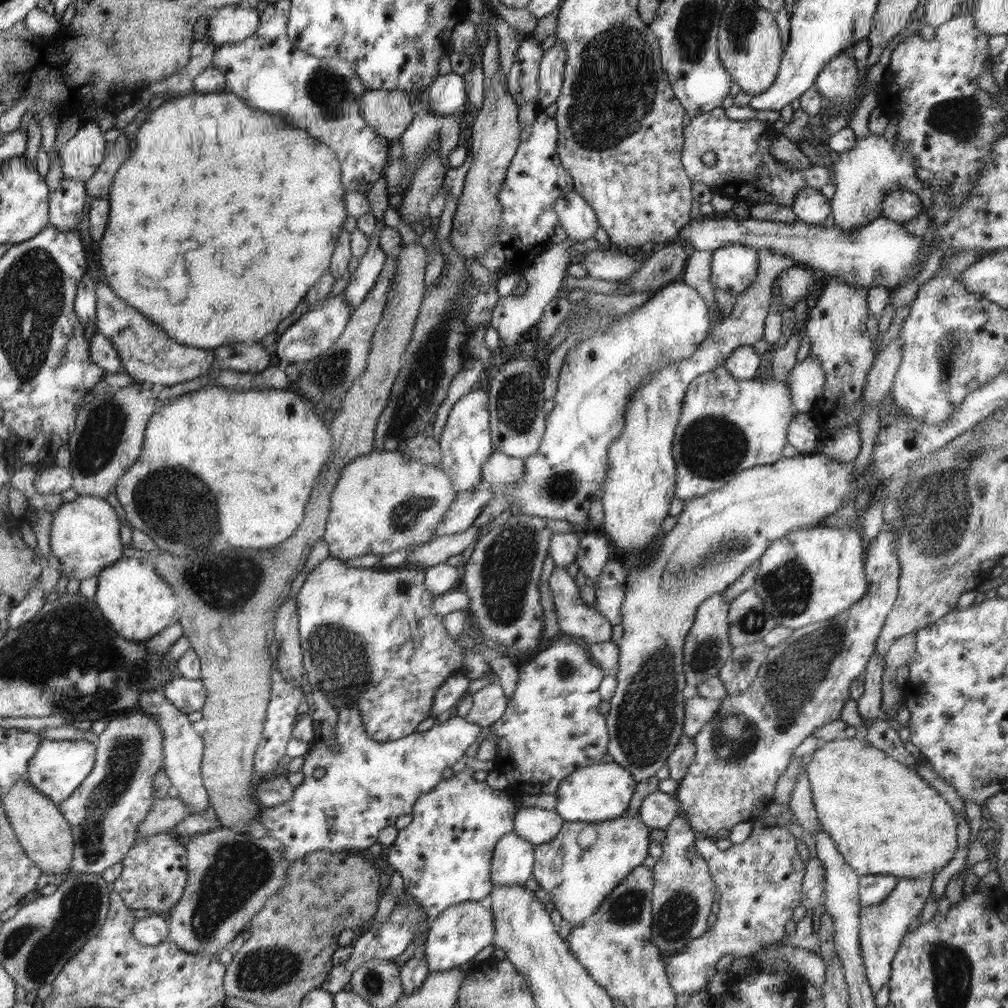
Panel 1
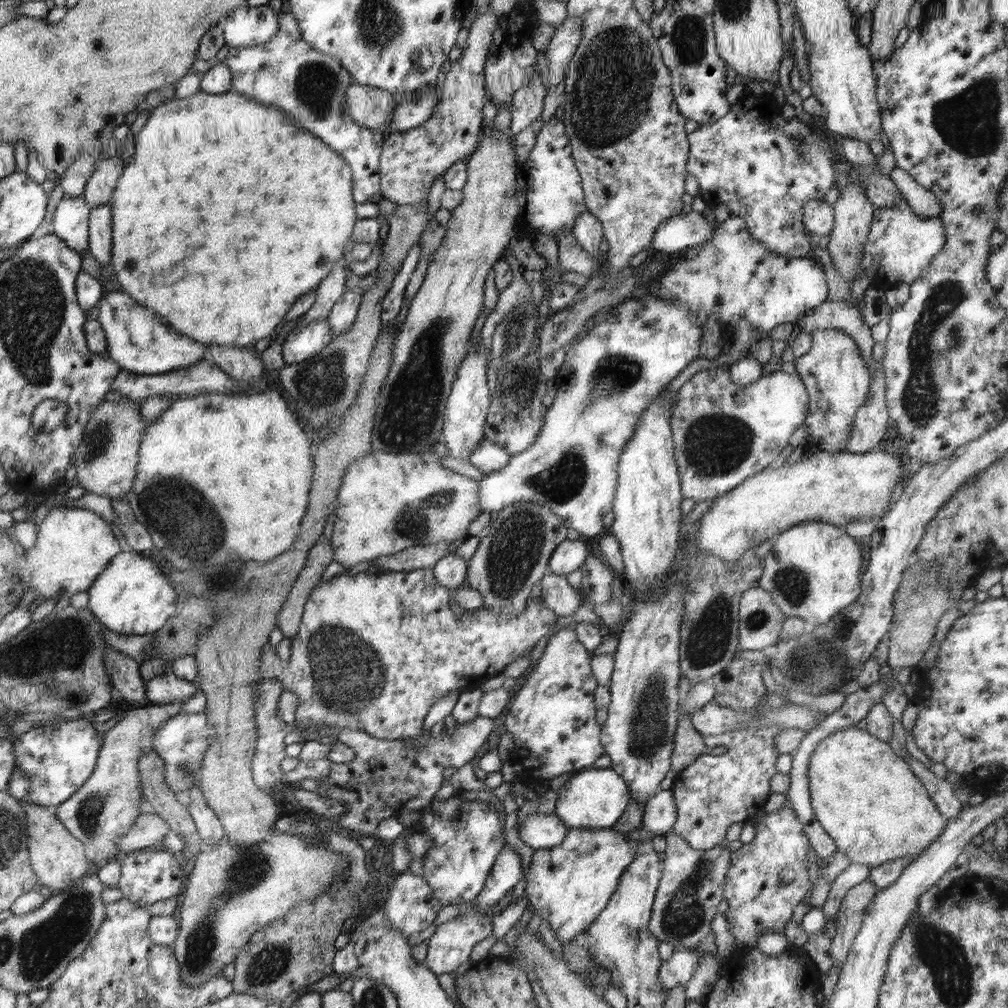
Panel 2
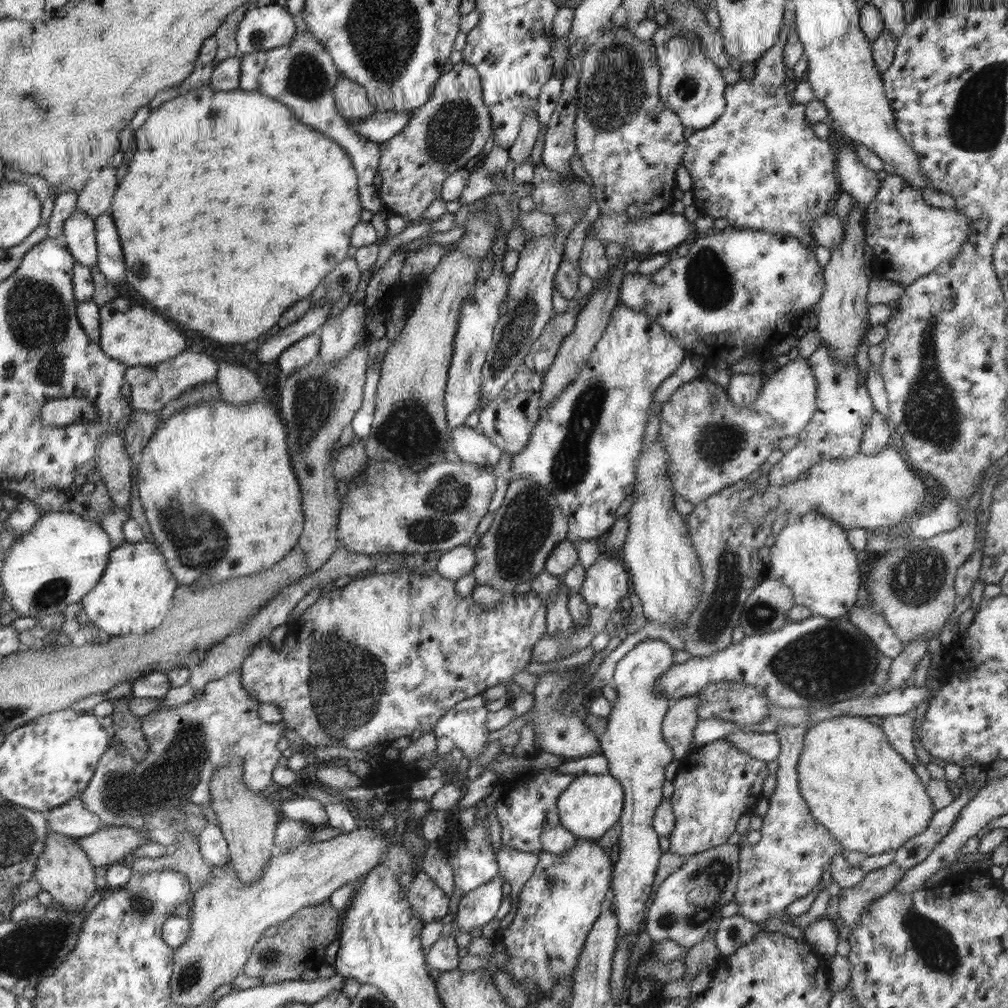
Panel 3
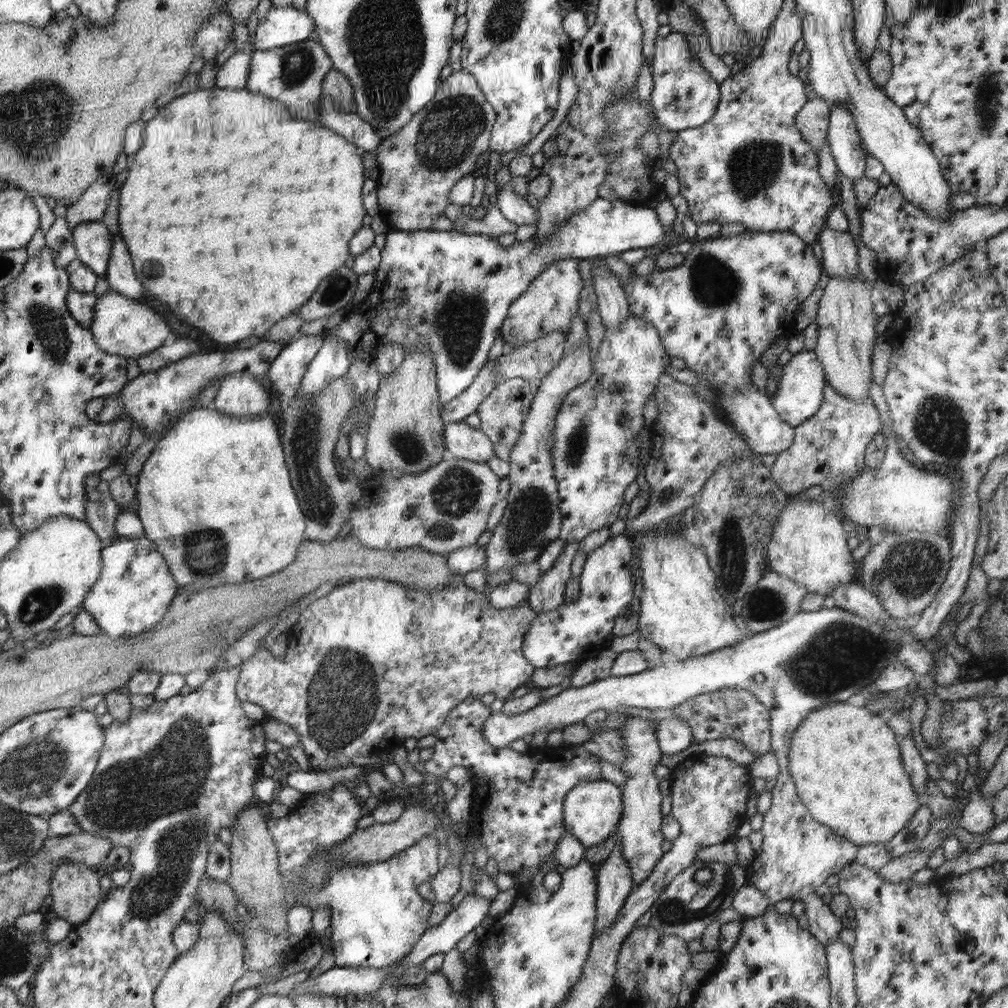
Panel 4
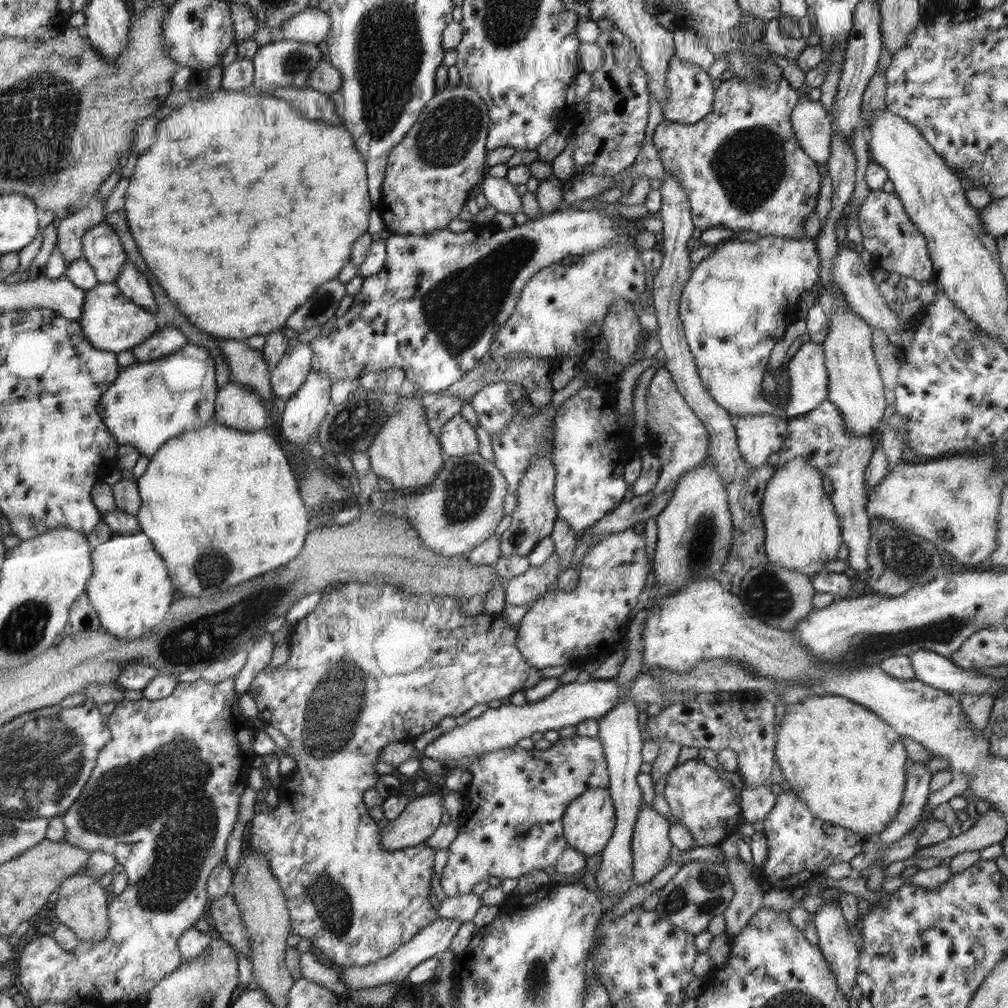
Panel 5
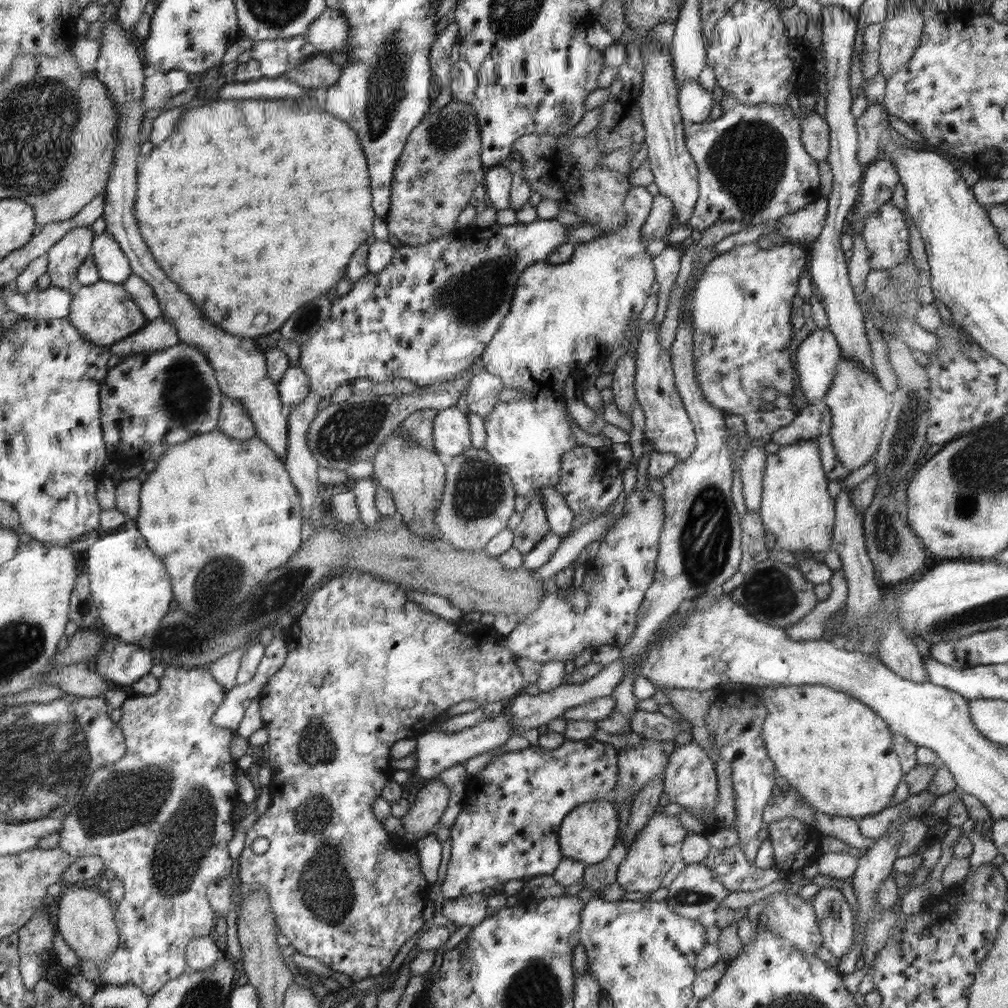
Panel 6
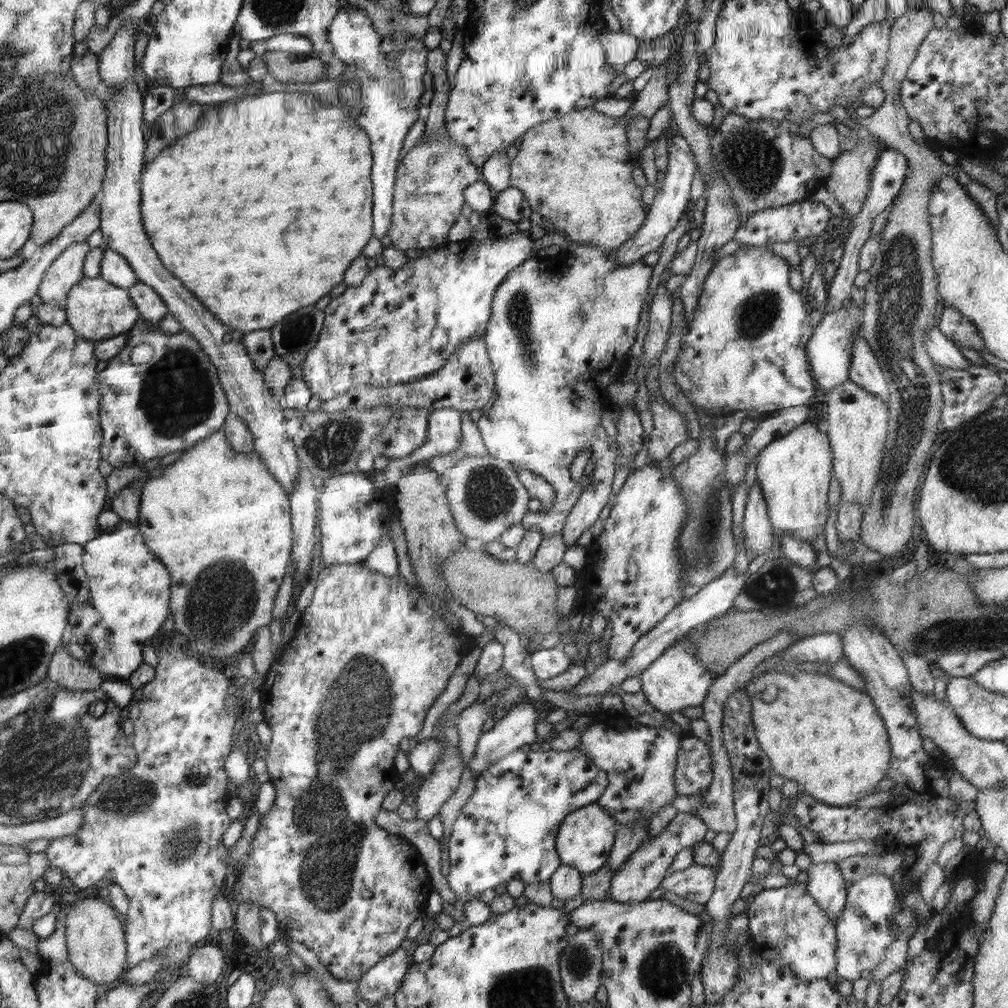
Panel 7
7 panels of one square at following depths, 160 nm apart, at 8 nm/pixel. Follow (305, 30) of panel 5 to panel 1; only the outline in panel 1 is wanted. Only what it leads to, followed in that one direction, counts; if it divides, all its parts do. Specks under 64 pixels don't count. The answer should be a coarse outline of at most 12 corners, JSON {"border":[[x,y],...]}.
{"border":[[249,5],[220,8],[208,20],[210,43],[240,43],[259,31]]}

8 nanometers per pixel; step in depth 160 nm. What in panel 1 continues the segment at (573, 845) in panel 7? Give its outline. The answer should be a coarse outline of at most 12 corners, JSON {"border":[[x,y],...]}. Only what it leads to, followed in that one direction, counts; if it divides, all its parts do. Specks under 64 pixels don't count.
{"border":[[618,763],[579,768],[559,784],[566,822],[619,819],[635,796]]}

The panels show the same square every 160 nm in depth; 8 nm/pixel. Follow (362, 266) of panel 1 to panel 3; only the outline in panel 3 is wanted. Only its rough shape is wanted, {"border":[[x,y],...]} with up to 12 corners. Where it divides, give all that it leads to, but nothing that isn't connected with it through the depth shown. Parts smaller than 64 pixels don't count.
{"border":[[365,306],[319,329],[318,360],[337,364],[364,339]]}

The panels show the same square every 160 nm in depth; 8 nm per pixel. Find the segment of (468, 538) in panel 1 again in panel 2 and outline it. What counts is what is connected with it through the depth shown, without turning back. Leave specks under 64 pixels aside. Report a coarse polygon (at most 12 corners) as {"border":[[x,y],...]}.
{"border":[[450,544],[410,547],[369,564],[391,571],[433,567]]}

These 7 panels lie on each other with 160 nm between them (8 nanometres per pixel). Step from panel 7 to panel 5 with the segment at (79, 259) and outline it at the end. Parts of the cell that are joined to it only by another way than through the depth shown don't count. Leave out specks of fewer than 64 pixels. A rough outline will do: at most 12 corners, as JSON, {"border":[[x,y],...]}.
{"border":[[104,198],[61,219],[56,246],[66,266],[83,256],[82,237],[105,220]]}

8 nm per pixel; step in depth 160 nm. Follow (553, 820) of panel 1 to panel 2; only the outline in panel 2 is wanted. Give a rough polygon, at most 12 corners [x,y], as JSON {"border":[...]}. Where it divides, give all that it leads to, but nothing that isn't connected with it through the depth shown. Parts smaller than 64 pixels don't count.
{"border":[[533,814],[519,838],[533,849],[565,841],[568,829],[555,814]]}

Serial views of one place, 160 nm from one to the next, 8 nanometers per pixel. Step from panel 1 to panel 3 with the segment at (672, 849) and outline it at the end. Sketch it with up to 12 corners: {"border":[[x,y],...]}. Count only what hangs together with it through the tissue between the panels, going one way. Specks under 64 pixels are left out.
{"border":[[740,851],[684,857],[648,908],[652,942],[689,949],[735,898]]}

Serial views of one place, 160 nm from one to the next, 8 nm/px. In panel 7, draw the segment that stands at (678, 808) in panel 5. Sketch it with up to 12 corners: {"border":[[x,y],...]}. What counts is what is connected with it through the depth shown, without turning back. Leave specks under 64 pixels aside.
{"border":[[683,735],[675,785],[680,795],[706,793],[711,750]]}

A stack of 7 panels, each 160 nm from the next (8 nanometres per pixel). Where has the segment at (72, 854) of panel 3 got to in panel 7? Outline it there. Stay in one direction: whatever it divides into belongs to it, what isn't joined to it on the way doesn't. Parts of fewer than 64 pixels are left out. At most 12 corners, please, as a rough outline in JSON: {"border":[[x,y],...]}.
{"border":[[106,899],[68,909],[76,973],[119,987],[127,970],[125,928]]}

